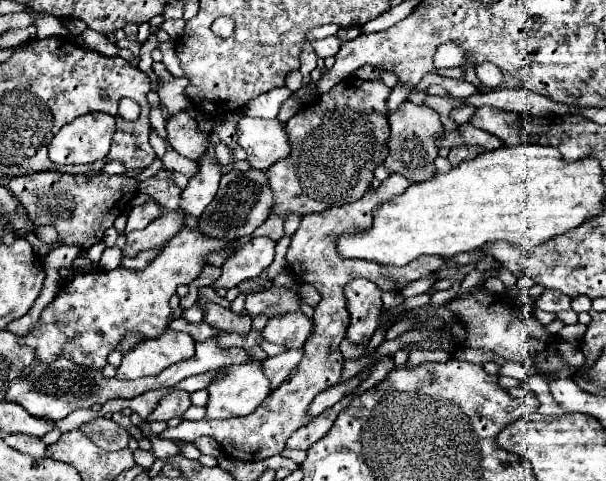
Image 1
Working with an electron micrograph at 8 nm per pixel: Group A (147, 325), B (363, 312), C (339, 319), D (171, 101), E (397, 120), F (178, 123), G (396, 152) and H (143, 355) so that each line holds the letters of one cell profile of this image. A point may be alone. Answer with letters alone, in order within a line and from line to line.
A
B
C
D
E G
F
H

